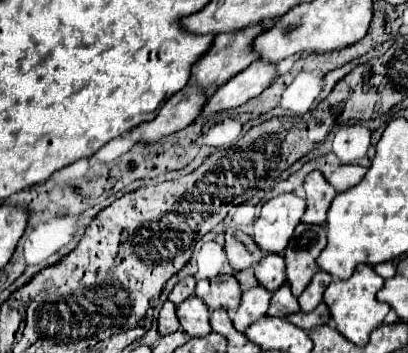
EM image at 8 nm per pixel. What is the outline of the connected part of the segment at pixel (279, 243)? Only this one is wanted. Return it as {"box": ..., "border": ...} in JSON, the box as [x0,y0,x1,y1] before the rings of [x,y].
{"box":[250,192,304,254],"border":[[[292,192],[280,194],[262,206],[260,216],[250,230],[250,236],[264,254],[282,254],[302,214],[304,214],[302,198],[298,198]]]}

